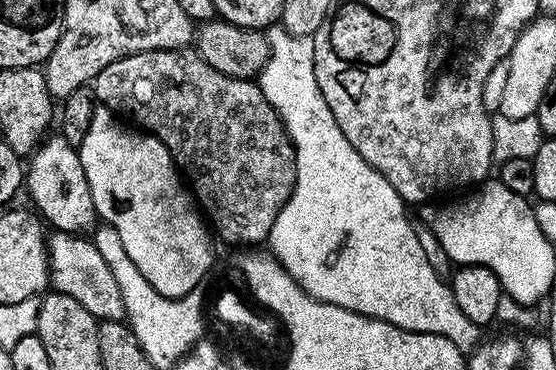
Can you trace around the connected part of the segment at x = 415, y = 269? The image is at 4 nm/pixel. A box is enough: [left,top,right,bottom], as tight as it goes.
[259,25,482,353]

